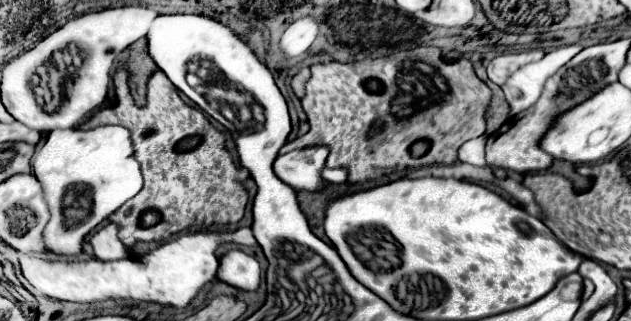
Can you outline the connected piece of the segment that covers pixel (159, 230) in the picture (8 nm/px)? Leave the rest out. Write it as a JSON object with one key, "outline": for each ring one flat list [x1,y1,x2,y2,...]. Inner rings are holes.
{"outline":[[124,63,114,73,114,91,116,91,116,105,98,109,88,121,82,123,82,129,92,129,98,125,112,125,118,123,132,131,134,155,142,167,144,187,138,195,134,195,128,203,124,203,116,213,110,215,110,221,118,225,118,237,124,245,134,245,136,241,166,241,174,233,186,231,190,227,214,227,214,225,230,225,238,223,244,215,244,181,250,177,246,169,238,169,224,145,224,135,212,127,212,123,204,117,202,111,190,107,182,97,180,91,170,83,170,79,158,69,148,79,148,103,144,107,136,107,128,87,130,69],[146,211,160,213,160,221,152,227,142,227,140,217]]}

